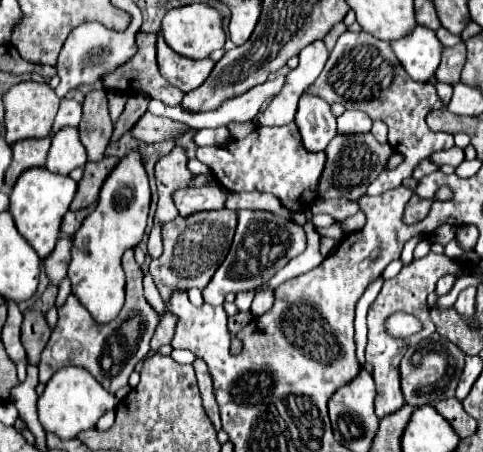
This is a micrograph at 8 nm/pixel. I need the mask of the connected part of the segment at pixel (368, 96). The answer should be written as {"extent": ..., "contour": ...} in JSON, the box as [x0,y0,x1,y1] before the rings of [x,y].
{"extent":[304,30,454,194],"contour":[[[348,30],[346,34],[342,34],[322,74],[304,92],[314,92],[316,96],[322,96],[330,104],[342,102],[346,110],[362,110],[372,120],[382,120],[388,126],[388,144],[404,156],[404,162],[396,170],[390,170],[388,176],[380,176],[380,180],[374,180],[368,186],[366,194],[382,194],[390,188],[400,186],[402,180],[412,178],[414,168],[432,152],[448,150],[454,146],[452,134],[432,132],[424,120],[430,110],[444,106],[436,94],[434,84],[410,80],[402,64],[398,64],[398,58],[394,56],[390,42],[378,40],[368,32],[356,34]]]}

